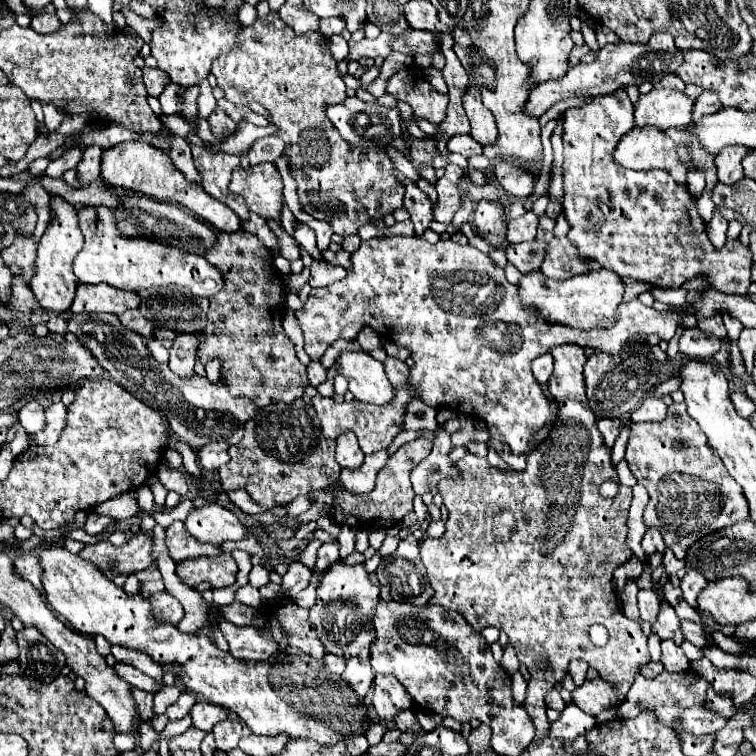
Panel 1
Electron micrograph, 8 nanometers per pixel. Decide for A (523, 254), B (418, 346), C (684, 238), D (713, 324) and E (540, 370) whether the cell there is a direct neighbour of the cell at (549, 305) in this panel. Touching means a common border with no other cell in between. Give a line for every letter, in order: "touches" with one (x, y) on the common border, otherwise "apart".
A: touches (531, 271)
B: touches (563, 323)
C: touches (611, 269)
D: apart
E: apart

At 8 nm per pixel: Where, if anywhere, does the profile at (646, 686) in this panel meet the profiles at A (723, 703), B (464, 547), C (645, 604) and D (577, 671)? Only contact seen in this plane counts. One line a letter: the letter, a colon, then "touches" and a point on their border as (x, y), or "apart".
A: touches (709, 708)
B: touches (629, 689)
C: apart
D: apart

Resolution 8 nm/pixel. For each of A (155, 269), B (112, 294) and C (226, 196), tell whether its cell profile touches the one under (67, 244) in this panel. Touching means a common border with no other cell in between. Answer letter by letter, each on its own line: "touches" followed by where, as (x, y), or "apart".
A: touches (82, 246)
B: touches (74, 297)
C: apart

